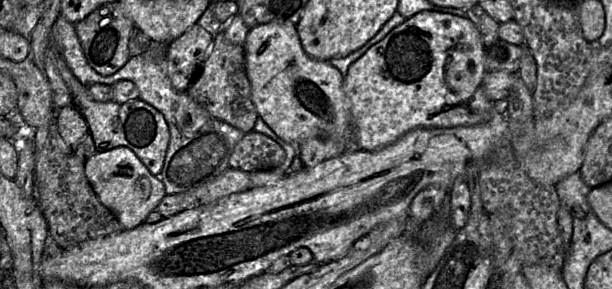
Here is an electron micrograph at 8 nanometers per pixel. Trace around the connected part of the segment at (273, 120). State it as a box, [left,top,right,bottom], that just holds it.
[243,22,360,151]

